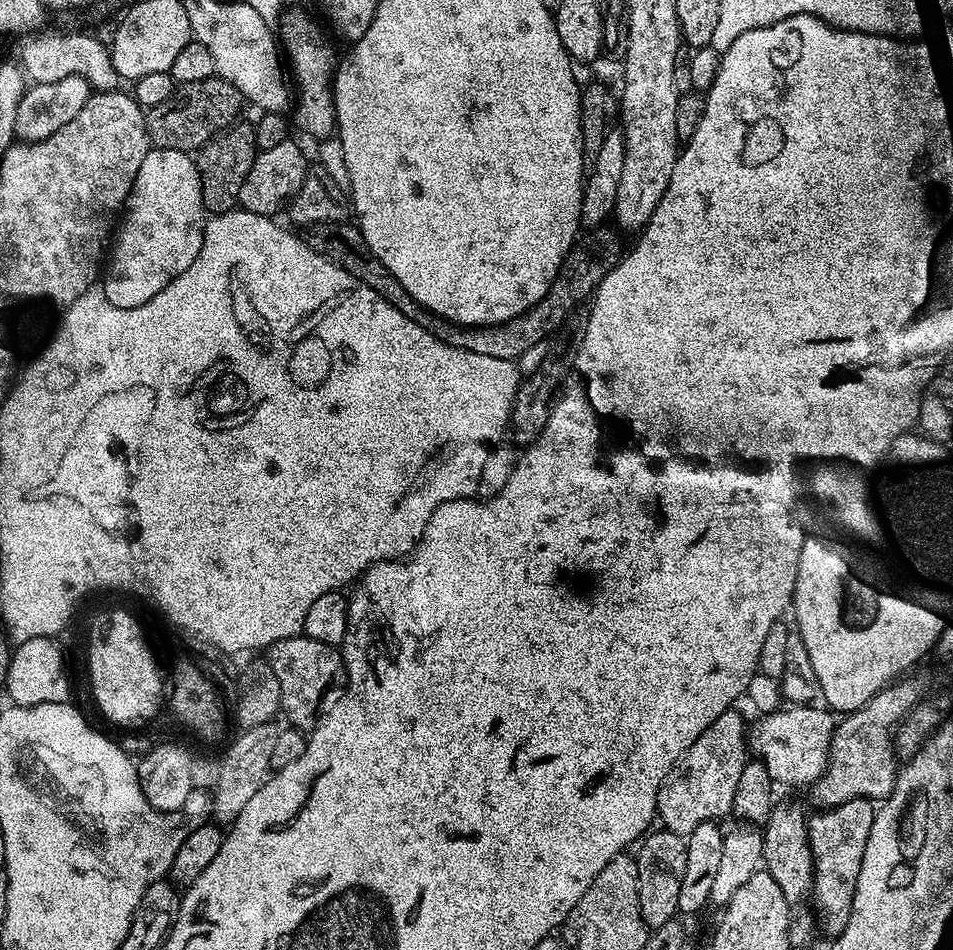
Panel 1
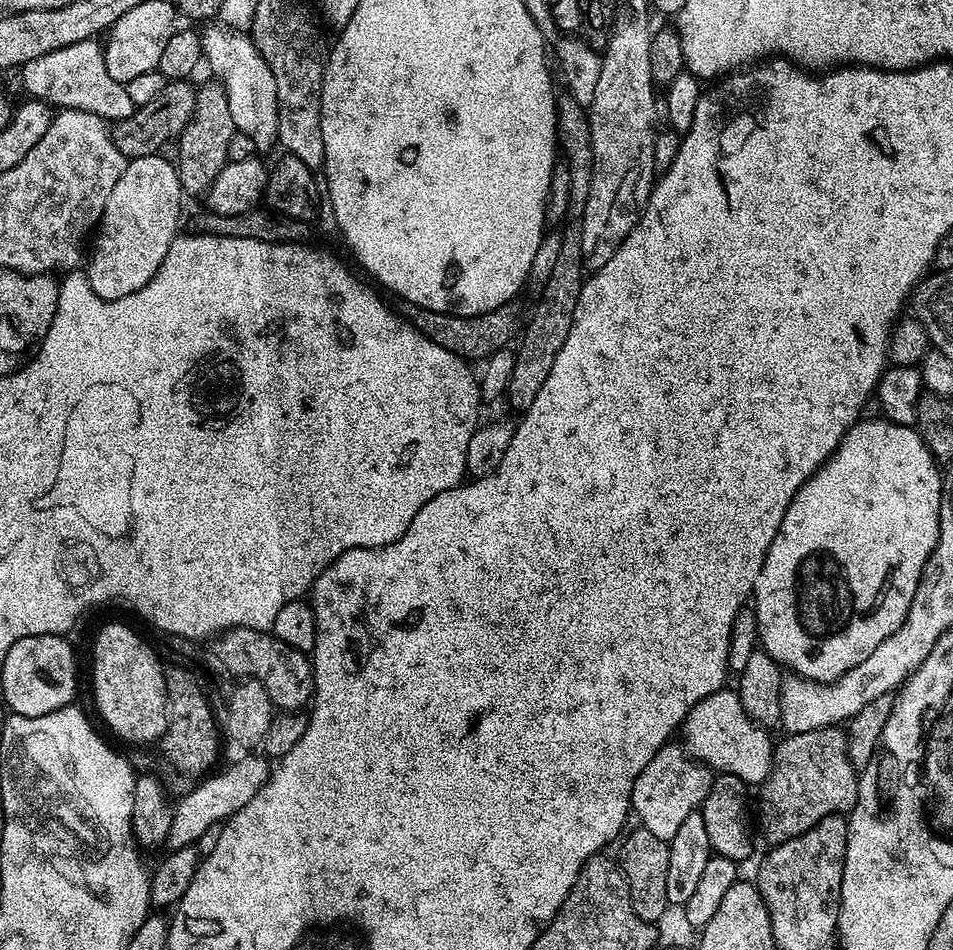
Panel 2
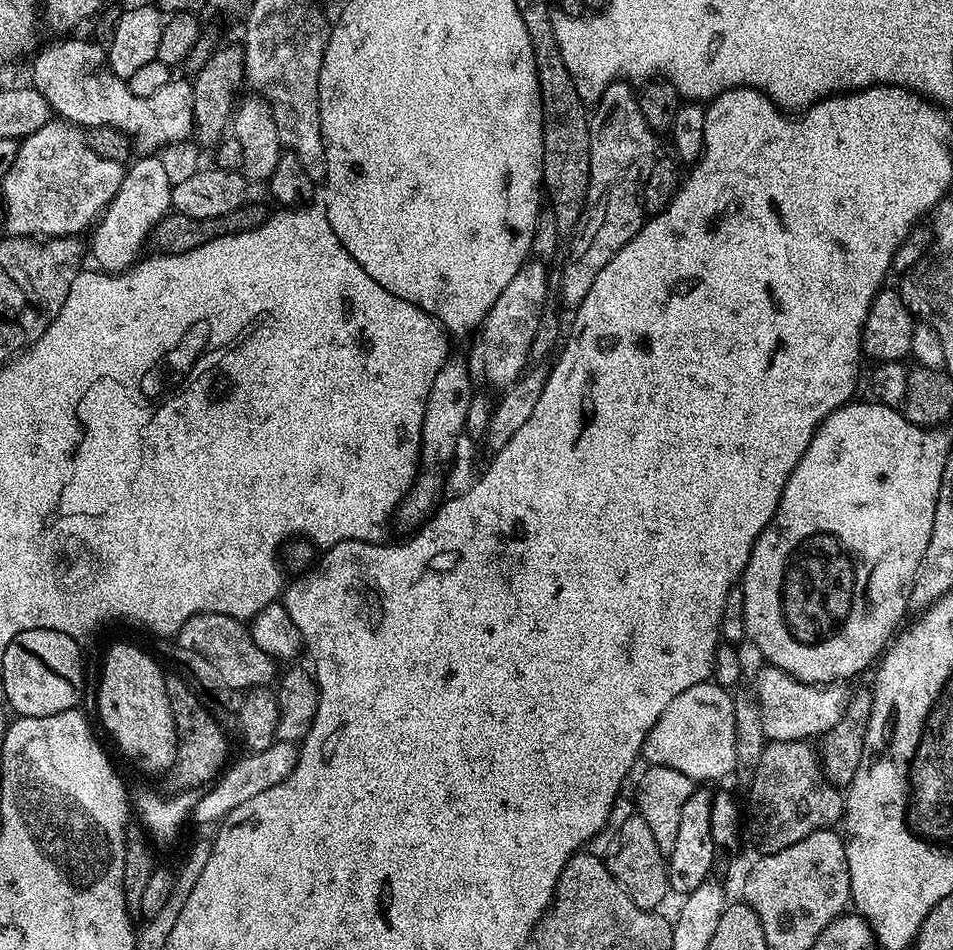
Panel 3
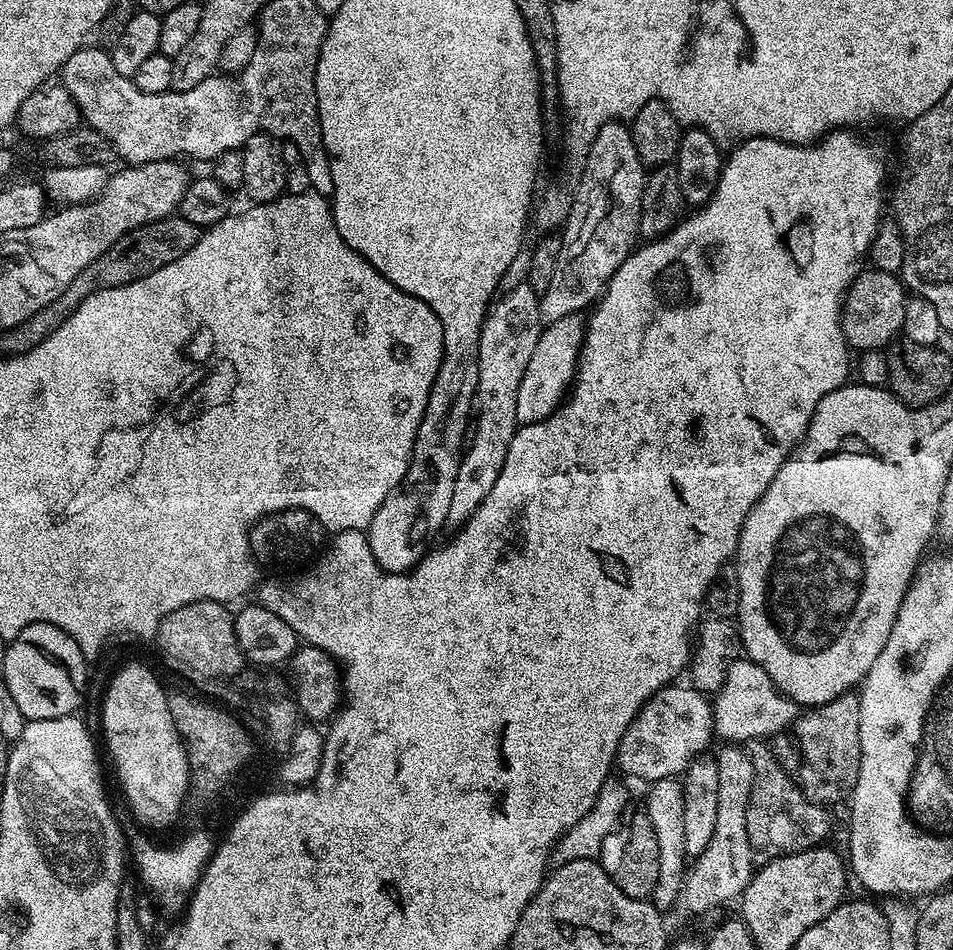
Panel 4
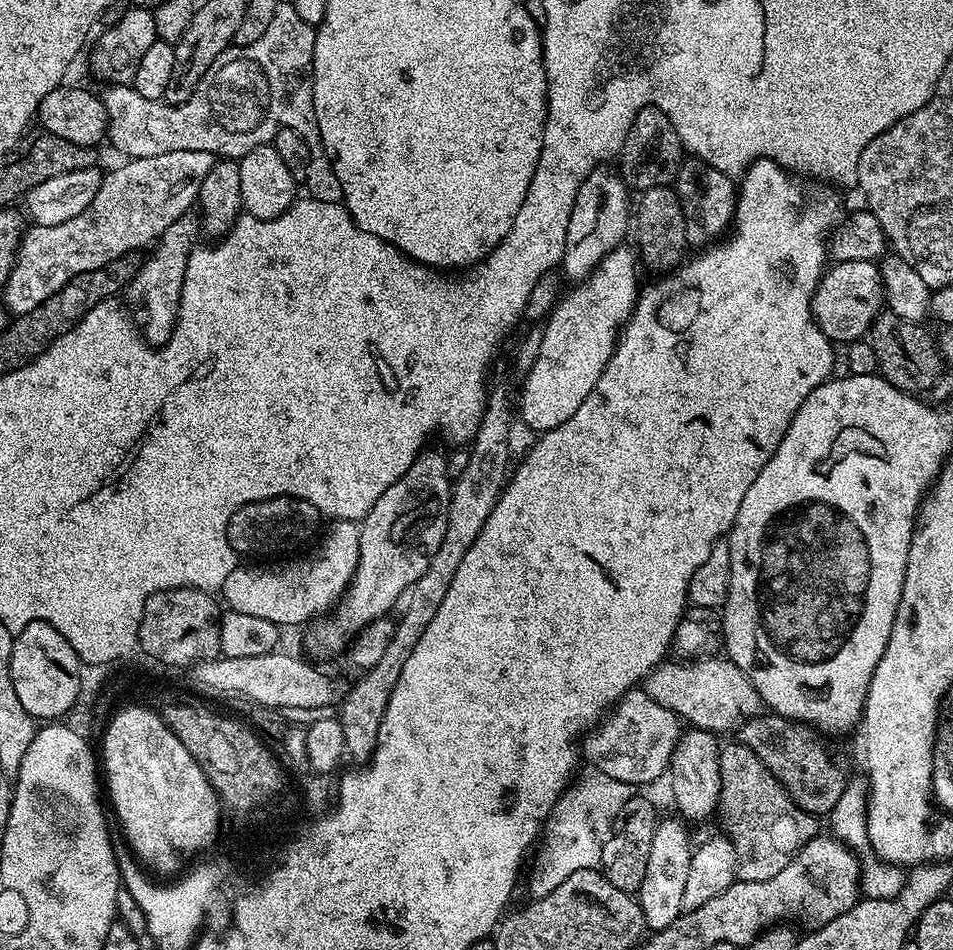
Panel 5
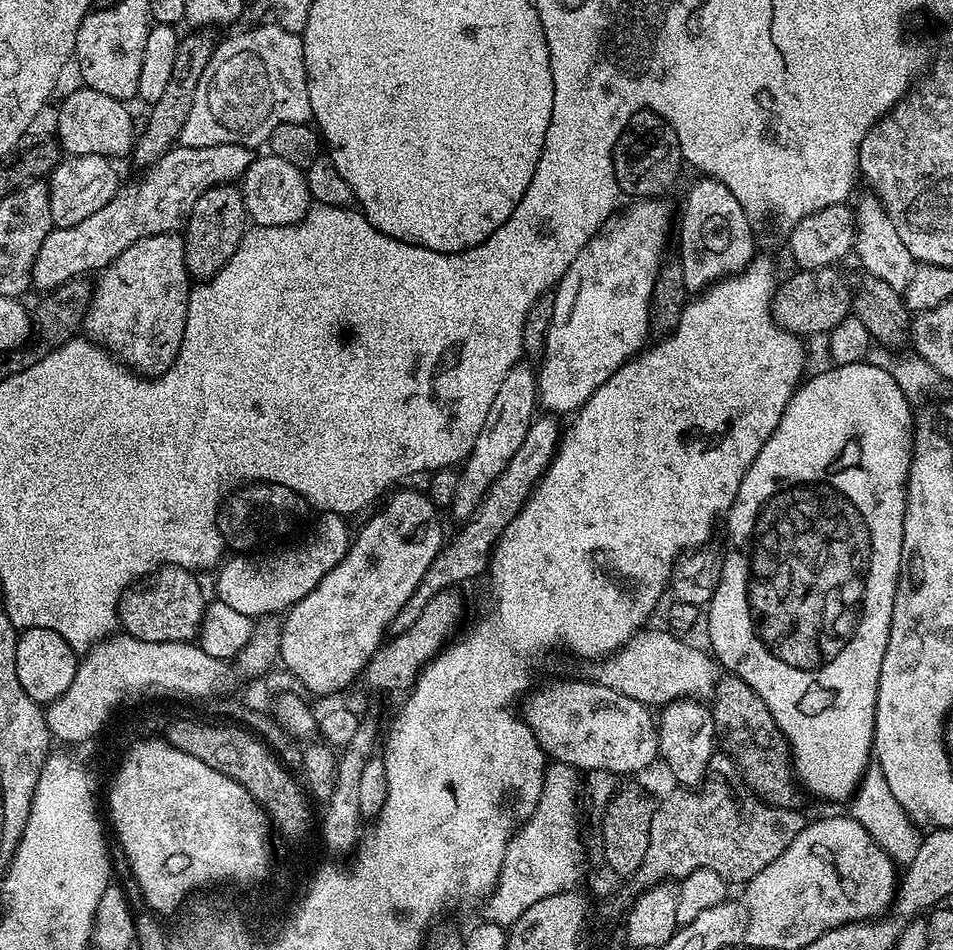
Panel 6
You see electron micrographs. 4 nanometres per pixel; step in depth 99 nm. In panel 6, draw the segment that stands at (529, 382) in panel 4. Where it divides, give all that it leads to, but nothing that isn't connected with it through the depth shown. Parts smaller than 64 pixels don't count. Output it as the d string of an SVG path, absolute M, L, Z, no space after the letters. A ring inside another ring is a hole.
M640 198L629 208L621 207L614 215L602 225L598 231L591 236L586 242L586 246L580 248L580 253L574 258L574 262L570 262L570 266L566 270L566 274L560 279L559 284L554 289L554 318L550 318L550 330L546 334L546 346L544 347L544 355L538 365L539 379L539 395L538 404L541 409L547 410L552 414L561 414L560 412L575 413L586 403L594 394L594 390L598 390L598 386L602 386L602 382L606 382L606 378L610 378L610 374L614 374L626 361L632 359L645 347L644 339L650 336L650 305L652 304L652 291L654 290L656 276L660 272L661 265L666 260L664 247L668 244L668 231L674 228L674 212L668 209L668 204L664 198Z

